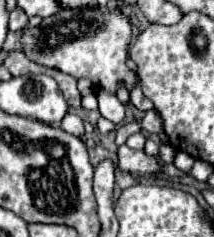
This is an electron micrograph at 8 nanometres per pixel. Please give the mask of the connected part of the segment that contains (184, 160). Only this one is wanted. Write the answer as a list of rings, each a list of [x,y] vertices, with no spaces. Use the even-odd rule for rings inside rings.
[[[180,150],[175,156],[173,163],[182,172],[188,174],[190,173],[194,162],[195,159],[192,156],[190,156],[187,152],[182,152],[182,150]]]

